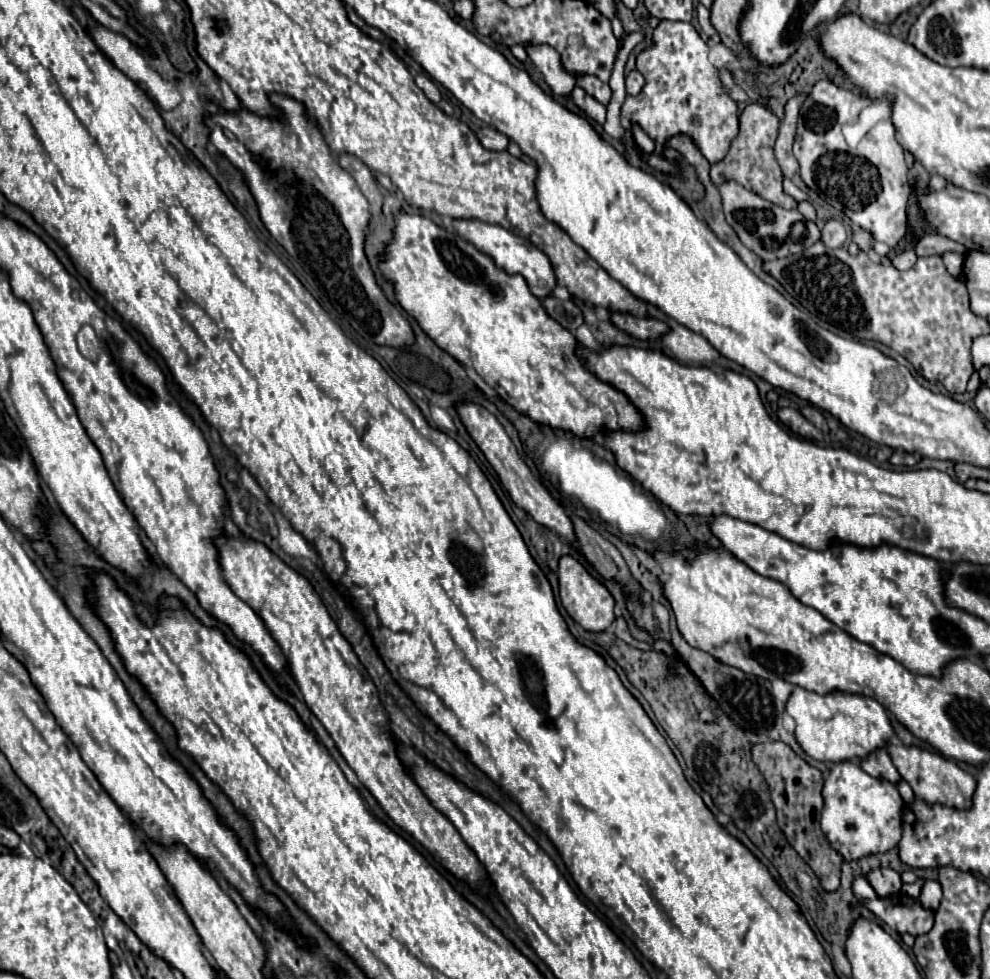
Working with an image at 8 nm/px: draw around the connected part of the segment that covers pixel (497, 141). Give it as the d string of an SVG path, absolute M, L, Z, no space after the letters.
M480 128L480 132L476 136L478 136L480 144L488 150L506 150L506 146L508 146L508 138L494 128Z

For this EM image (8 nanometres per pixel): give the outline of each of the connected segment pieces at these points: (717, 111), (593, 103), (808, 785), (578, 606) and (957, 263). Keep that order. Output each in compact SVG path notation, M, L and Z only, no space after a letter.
M662 20L654 28L652 44L636 56L636 68L646 78L646 86L638 96L626 96L626 102L622 104L622 118L638 124L656 142L658 148L662 148L664 142L674 134L688 134L698 144L700 152L710 164L720 162L728 154L730 142L738 136L740 114L736 102L726 96L718 80L718 72L708 60L708 44L700 38L696 28L690 22Z
M576 86L570 96L572 96L574 104L576 104L578 108L582 108L588 116L592 116L598 124L604 124L604 122L606 122L606 106L602 106L594 96L586 94L580 86Z
M764 742L752 746L752 758L758 770L770 788L770 798L776 808L776 820L780 830L784 832L790 846L798 852L798 856L814 870L820 880L820 886L826 892L834 892L840 888L840 868L842 856L830 846L820 830L820 810L822 810L822 774L818 768L804 762L790 746L784 742Z
M572 556L560 558L558 582L560 582L562 606L568 610L568 614L572 616L574 622L578 622L584 630L590 630L590 632L604 632L612 626L612 622L614 622L614 598L598 580L594 580L586 572L586 568L578 560L574 560Z
M946 252L946 254L942 256L942 260L944 260L946 270L948 270L952 276L960 276L960 274L962 274L962 262L964 262L964 256L962 256L962 254Z

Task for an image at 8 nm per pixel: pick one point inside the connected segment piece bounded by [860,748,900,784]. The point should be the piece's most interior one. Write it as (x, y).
(878, 764)

